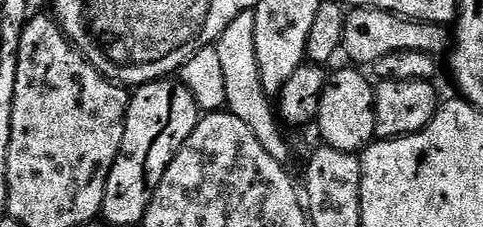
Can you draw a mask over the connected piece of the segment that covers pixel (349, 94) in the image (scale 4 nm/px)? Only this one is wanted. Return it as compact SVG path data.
M349 66L343 72L338 72L335 76L329 77L325 91L322 92L322 102L318 111L316 128L322 131L322 136L329 147L340 150L341 152L361 153L363 150L375 143L377 130L377 114L375 112L375 85L366 81L365 71L357 67Z

